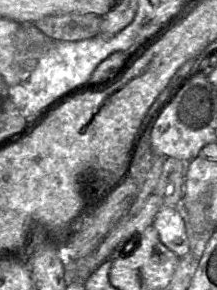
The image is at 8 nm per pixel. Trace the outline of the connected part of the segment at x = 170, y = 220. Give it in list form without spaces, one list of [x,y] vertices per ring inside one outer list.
[[[163,206],[153,220],[162,243],[179,258],[190,253],[185,222],[176,207]]]

